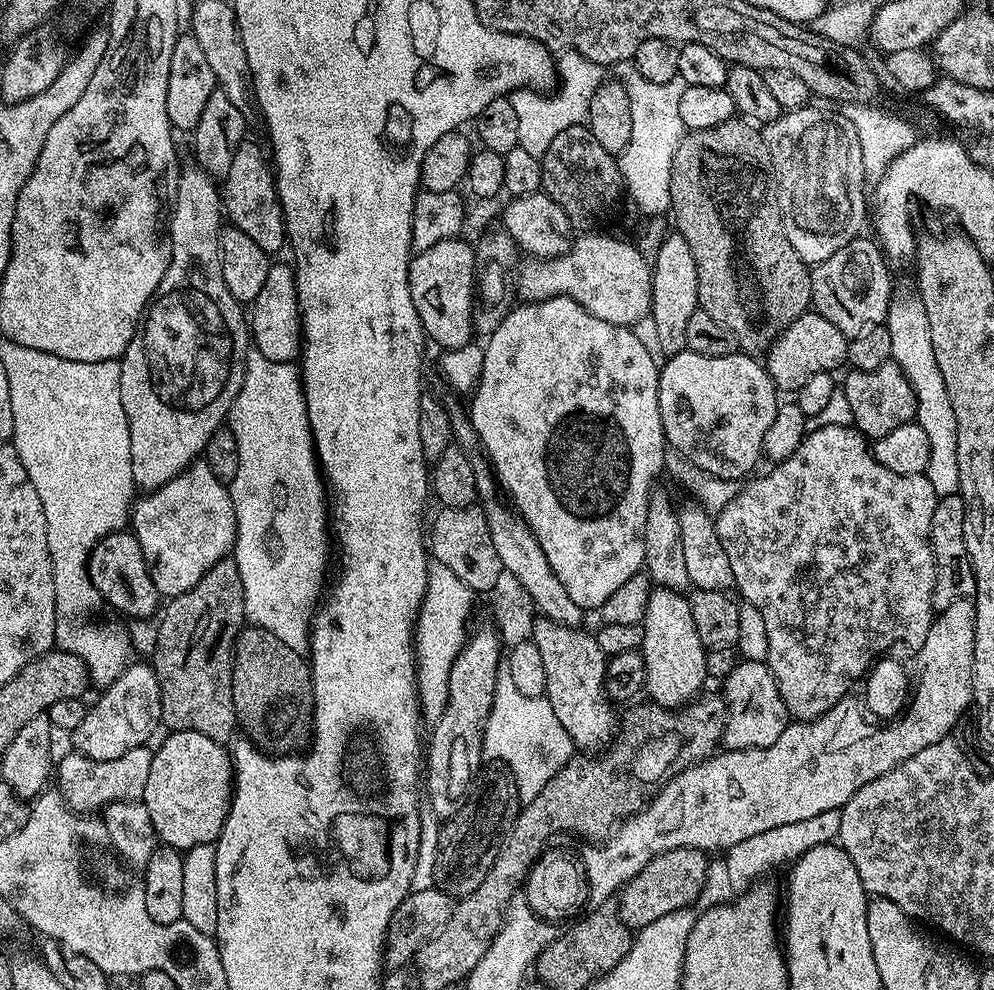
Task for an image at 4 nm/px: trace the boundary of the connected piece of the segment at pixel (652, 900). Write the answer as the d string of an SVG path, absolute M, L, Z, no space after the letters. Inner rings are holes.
M675 848L655 856L650 863L618 893L618 911L622 922L630 929L639 930L650 922L665 917L688 905L694 905L704 887L709 857L697 848Z

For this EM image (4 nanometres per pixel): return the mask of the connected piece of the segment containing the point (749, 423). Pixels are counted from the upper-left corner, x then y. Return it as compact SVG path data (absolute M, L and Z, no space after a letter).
M685 350L663 361L658 382L658 410L664 437L669 445L680 450L686 459L706 474L739 481L749 475L747 472L756 463L761 463L762 438L770 427L770 422L774 422L778 389L768 376L767 367L756 360L759 359L755 355L739 350L725 356L707 356Z

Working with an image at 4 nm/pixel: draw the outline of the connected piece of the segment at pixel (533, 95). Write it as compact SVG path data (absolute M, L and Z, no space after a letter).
M564 50L558 56L558 87L551 94L538 92L535 88L520 88L511 93L510 99L518 117L518 142L522 150L542 157L550 142L570 124L584 124L588 119L590 98L594 90L606 79L605 65L595 64L578 52Z

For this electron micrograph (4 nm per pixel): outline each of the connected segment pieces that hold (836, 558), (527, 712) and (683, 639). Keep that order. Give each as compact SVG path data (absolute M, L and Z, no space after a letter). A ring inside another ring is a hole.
M828 425L807 433L798 450L790 454L790 458L769 468L772 469L765 476L760 476L757 480L749 479L749 484L745 483L741 487L739 494L715 517L716 529L722 542L722 550L726 550L726 558L730 558L735 591L744 595L744 604L752 604L760 611L762 618L766 618L766 663L774 674L774 682L778 682L778 694L782 694L782 702L786 702L789 717L796 722L813 720L826 714L826 710L834 707L838 698L851 690L852 685L873 667L877 657L884 654L879 652L886 651L891 644L909 644L909 649L915 650L926 642L926 634L930 634L934 619L932 595L936 581L930 518L934 518L934 506L938 497L934 486L930 486L927 475L894 474L894 470L882 466L882 462L878 462L872 454L869 437L863 436L855 426Z
M504 666L496 677L494 702L490 714L483 722L482 735L484 747L482 756L485 761L499 762L512 771L516 785L525 801L533 800L550 782L558 767L557 760L572 759L574 745L570 734L562 730L562 722L554 715L547 696L526 696L510 684L510 670ZM553 758L558 758L556 761Z
M653 587L650 598L646 602L646 614L644 615L644 637L640 651L644 654L646 662L646 682L644 692L649 696L651 703L661 704L663 708L675 710L691 704L693 700L701 695L704 680L709 679L706 670L706 658L708 653L702 642L698 638L698 630L694 627L694 614L687 595L679 591L672 591L669 588Z

